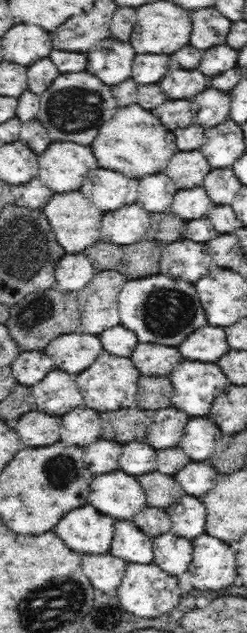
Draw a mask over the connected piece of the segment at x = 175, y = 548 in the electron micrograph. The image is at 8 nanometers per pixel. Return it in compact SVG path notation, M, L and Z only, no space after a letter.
M169 531L153 537L153 540L153 562L155 564L174 576L187 571L193 553L190 539Z

